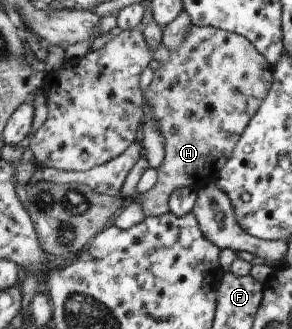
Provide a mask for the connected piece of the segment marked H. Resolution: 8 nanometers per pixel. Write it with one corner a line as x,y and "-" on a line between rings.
193,24
185,43
179,49
173,51
162,45
154,59
163,63
163,66
154,71
152,81
144,92
144,99
151,105
153,119
159,123
159,131
165,136
167,155
163,165
158,168
159,183
155,189
139,191
134,200
135,203
141,203
145,217
159,217
169,213
170,197
181,187
200,189
217,182
219,173
234,155
239,139
251,119
258,114
274,82
274,68
250,39
213,26

